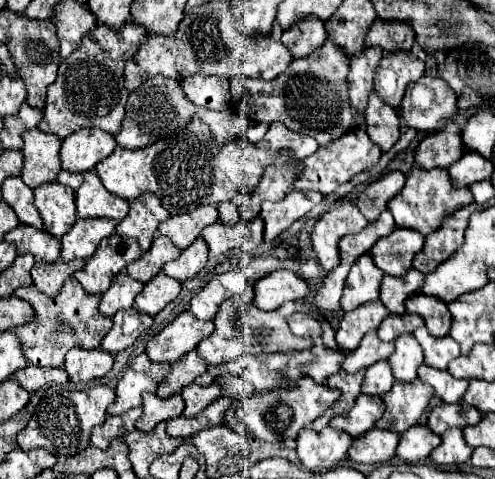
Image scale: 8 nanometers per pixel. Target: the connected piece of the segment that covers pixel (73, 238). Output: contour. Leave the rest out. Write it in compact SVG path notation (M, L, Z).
M76 219L74 227L60 239L62 261L90 259L102 239L114 233L114 219Z

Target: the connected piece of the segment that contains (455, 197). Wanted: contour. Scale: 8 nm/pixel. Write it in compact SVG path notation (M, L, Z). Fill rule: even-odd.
M414 167L408 177L406 177L406 185L404 189L388 203L390 213L394 215L396 227L408 227L408 229L416 229L422 235L432 233L434 229L438 229L440 221L444 215L448 215L450 211L454 211L456 207L468 205L472 203L474 197L470 193L470 189L456 189L450 183L448 171L446 169L430 169L430 171L420 171L418 167Z

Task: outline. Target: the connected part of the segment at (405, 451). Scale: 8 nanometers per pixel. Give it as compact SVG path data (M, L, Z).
M412 425L408 431L400 435L400 445L396 455L402 457L406 463L416 463L420 459L430 457L430 453L440 447L442 439L432 433L426 425Z

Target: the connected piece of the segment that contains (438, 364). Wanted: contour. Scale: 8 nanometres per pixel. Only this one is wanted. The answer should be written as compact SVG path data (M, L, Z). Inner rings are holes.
M420 327L412 333L416 337L416 341L422 345L424 349L424 363L436 369L448 369L448 363L456 357L460 357L460 345L452 339L452 337L442 337L436 339L428 333L426 327Z

